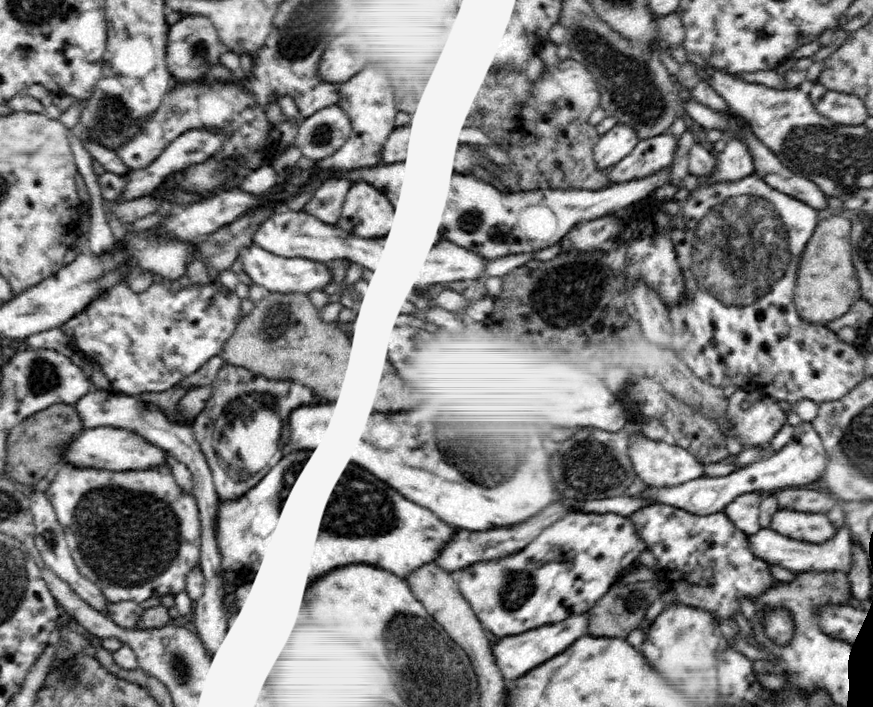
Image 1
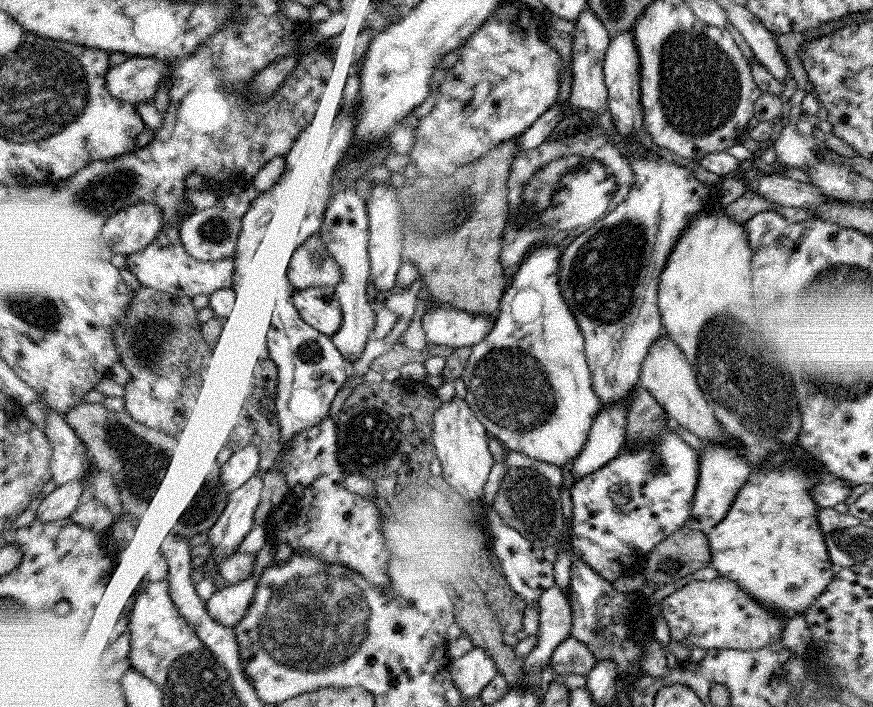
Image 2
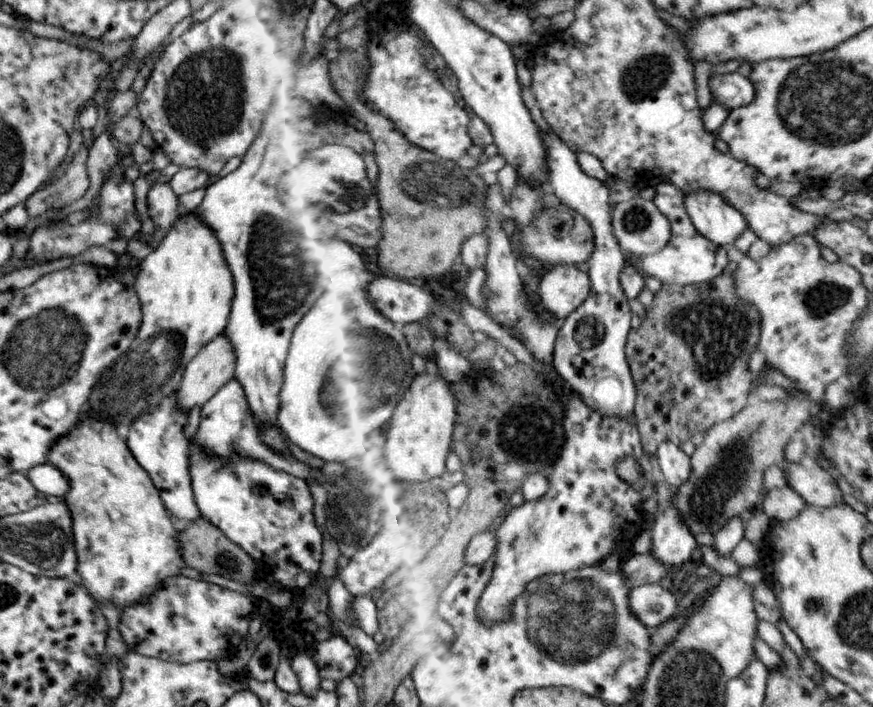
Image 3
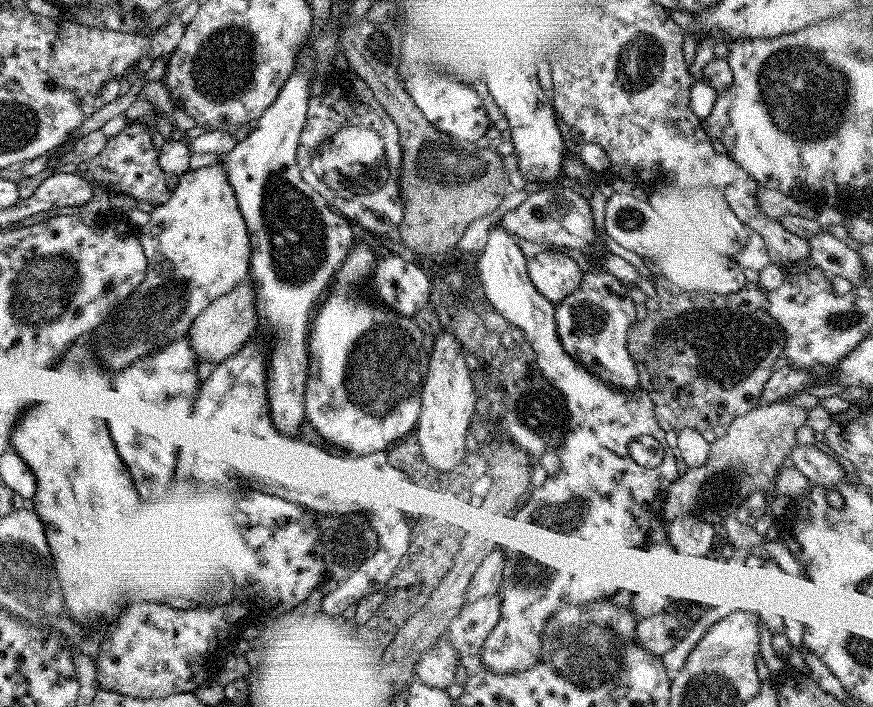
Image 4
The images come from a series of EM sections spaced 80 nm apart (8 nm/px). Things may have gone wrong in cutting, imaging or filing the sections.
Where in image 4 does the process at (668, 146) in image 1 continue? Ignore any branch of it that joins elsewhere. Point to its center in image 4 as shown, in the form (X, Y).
(689, 539)

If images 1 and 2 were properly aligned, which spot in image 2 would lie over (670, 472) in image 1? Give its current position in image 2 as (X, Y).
(534, 578)

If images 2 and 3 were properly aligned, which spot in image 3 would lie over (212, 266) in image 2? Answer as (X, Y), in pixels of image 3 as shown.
(637, 254)

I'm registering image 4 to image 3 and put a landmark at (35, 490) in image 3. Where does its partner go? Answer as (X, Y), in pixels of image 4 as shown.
(8, 487)

